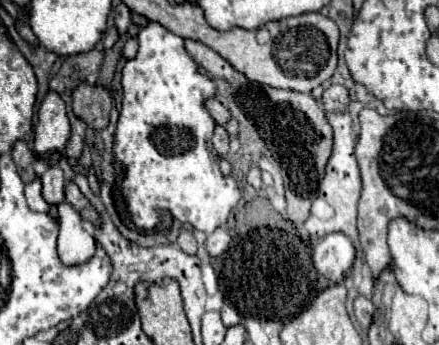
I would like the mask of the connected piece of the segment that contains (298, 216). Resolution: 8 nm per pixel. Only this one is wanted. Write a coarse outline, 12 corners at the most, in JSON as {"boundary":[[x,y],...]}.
{"boundary":[[197,40],[185,48],[233,86],[287,168],[289,220],[305,222],[333,130],[311,94],[247,80]]}

